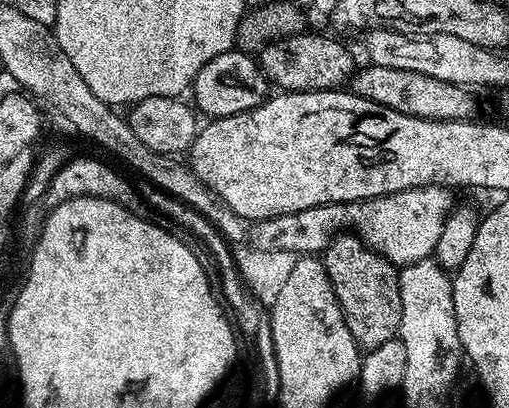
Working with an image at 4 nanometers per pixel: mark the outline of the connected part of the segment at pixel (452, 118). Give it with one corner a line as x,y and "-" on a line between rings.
365,64
358,69
351,79
352,93
363,96
375,104
383,104
383,108
391,108
395,112
403,112
407,116
439,120
440,122
459,122
470,117
473,102
468,98
466,87
447,84
443,80
435,80
431,76
423,76
419,72
403,72
399,68
383,68

